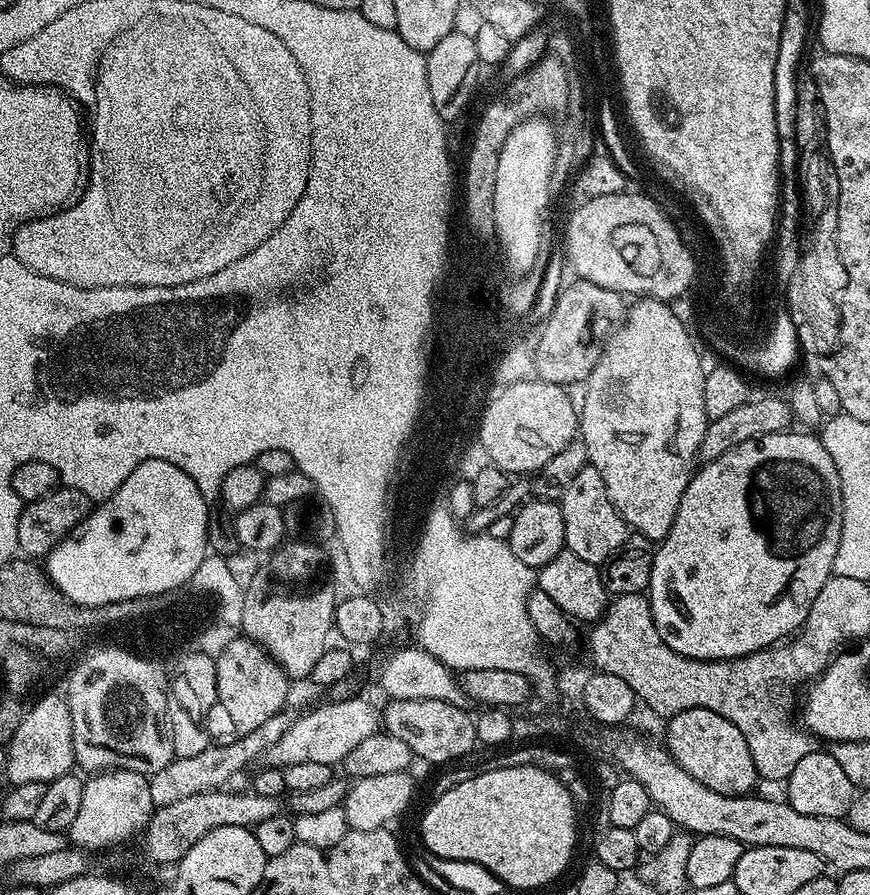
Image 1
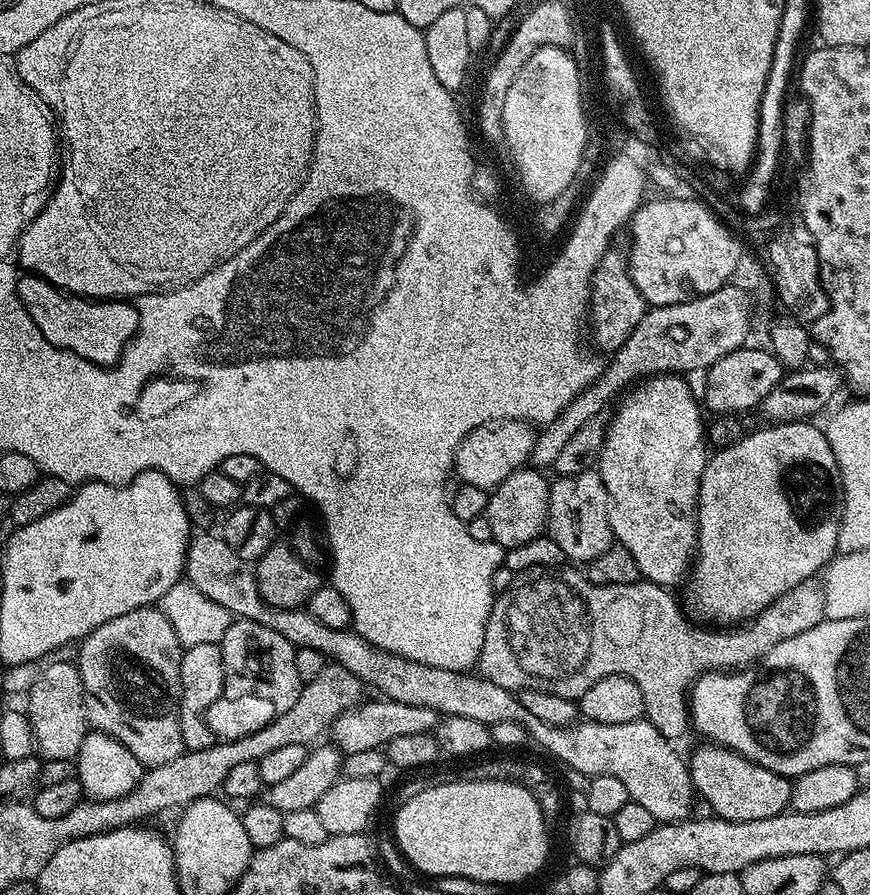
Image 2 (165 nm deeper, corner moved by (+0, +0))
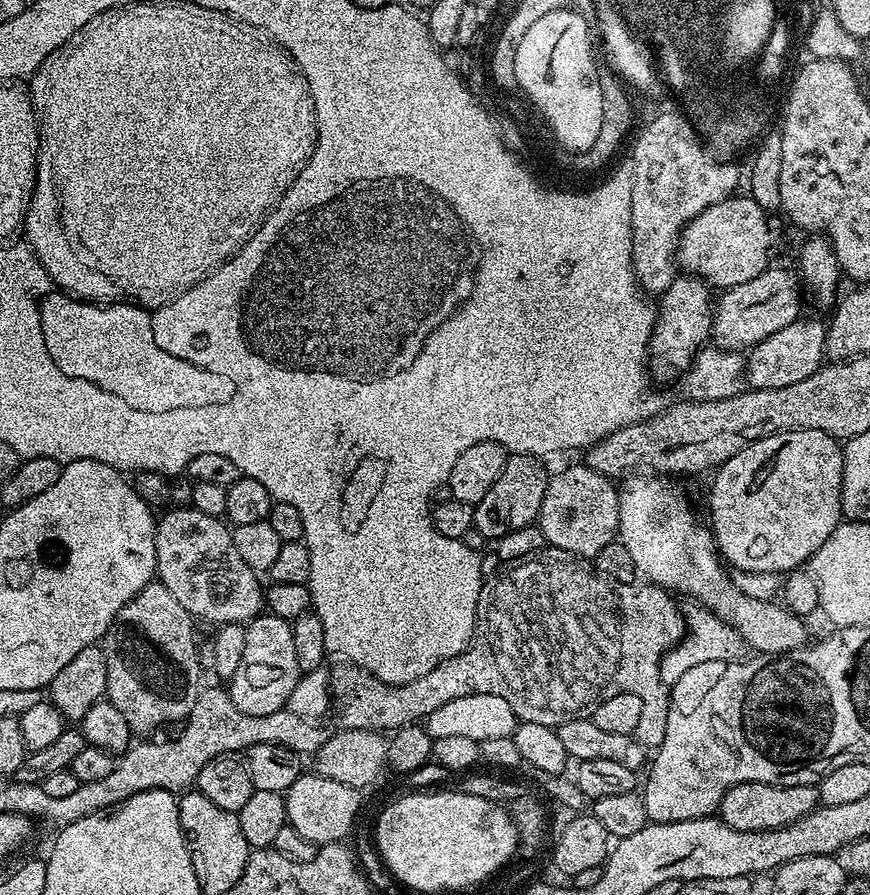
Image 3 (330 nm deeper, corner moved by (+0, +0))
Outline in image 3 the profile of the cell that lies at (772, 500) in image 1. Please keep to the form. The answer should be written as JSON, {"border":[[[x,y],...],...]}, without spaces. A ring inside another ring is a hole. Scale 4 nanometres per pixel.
{"border":[[[798,430],[797,432],[779,432],[773,436],[762,438],[734,454],[725,464],[715,469],[716,477],[712,480],[712,489],[708,492],[708,512],[712,515],[710,527],[712,535],[716,537],[716,546],[720,550],[721,557],[733,569],[741,568],[741,573],[761,572],[767,576],[787,574],[797,571],[801,566],[807,565],[812,556],[834,534],[836,528],[841,527],[842,513],[840,511],[840,495],[842,494],[842,462],[844,461],[844,449],[841,441],[835,440],[830,434],[822,430]]]}

